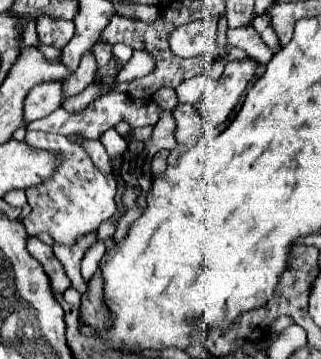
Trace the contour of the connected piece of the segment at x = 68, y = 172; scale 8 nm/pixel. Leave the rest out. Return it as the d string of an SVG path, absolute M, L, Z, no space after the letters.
M27 130L23 142L37 150L41 148L59 154L59 166L55 168L55 174L47 178L47 182L41 182L39 186L31 186L25 190L27 202L31 204L31 214L23 220L23 226L29 236L45 232L57 244L73 246L77 238L95 232L101 222L109 220L115 214L115 200L113 200L117 192L115 178L111 174L109 176L101 174L81 146L73 144L69 138L59 134L31 132L31 130Z

